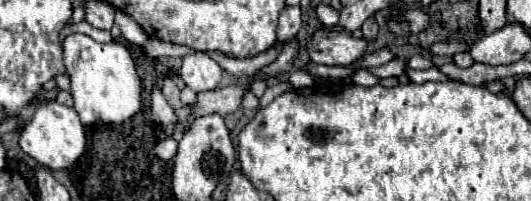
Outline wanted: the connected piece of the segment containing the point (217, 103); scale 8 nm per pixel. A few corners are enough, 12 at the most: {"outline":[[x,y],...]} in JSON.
{"outline":[[240,86],[200,92],[196,104],[180,106],[172,138],[182,138],[192,114],[236,112],[246,90]]}

